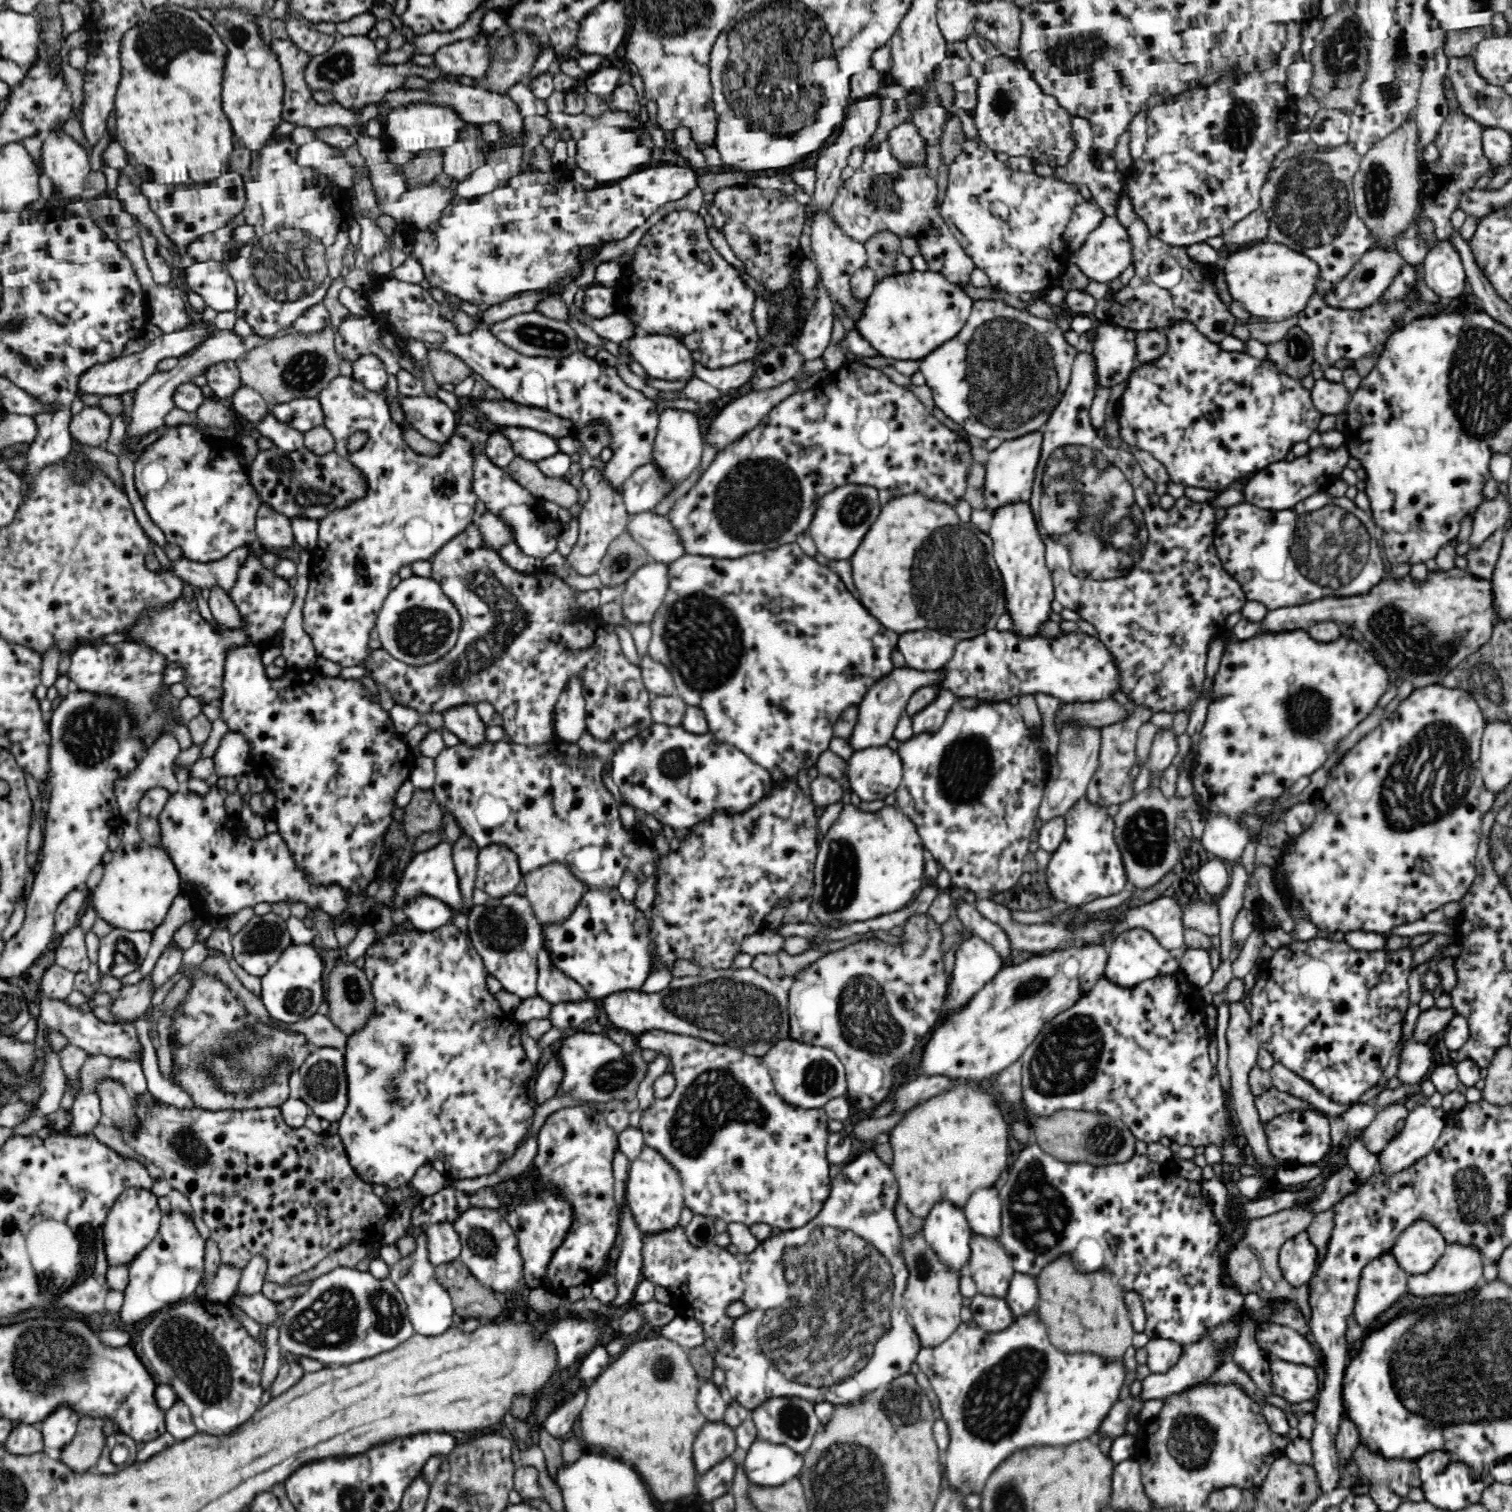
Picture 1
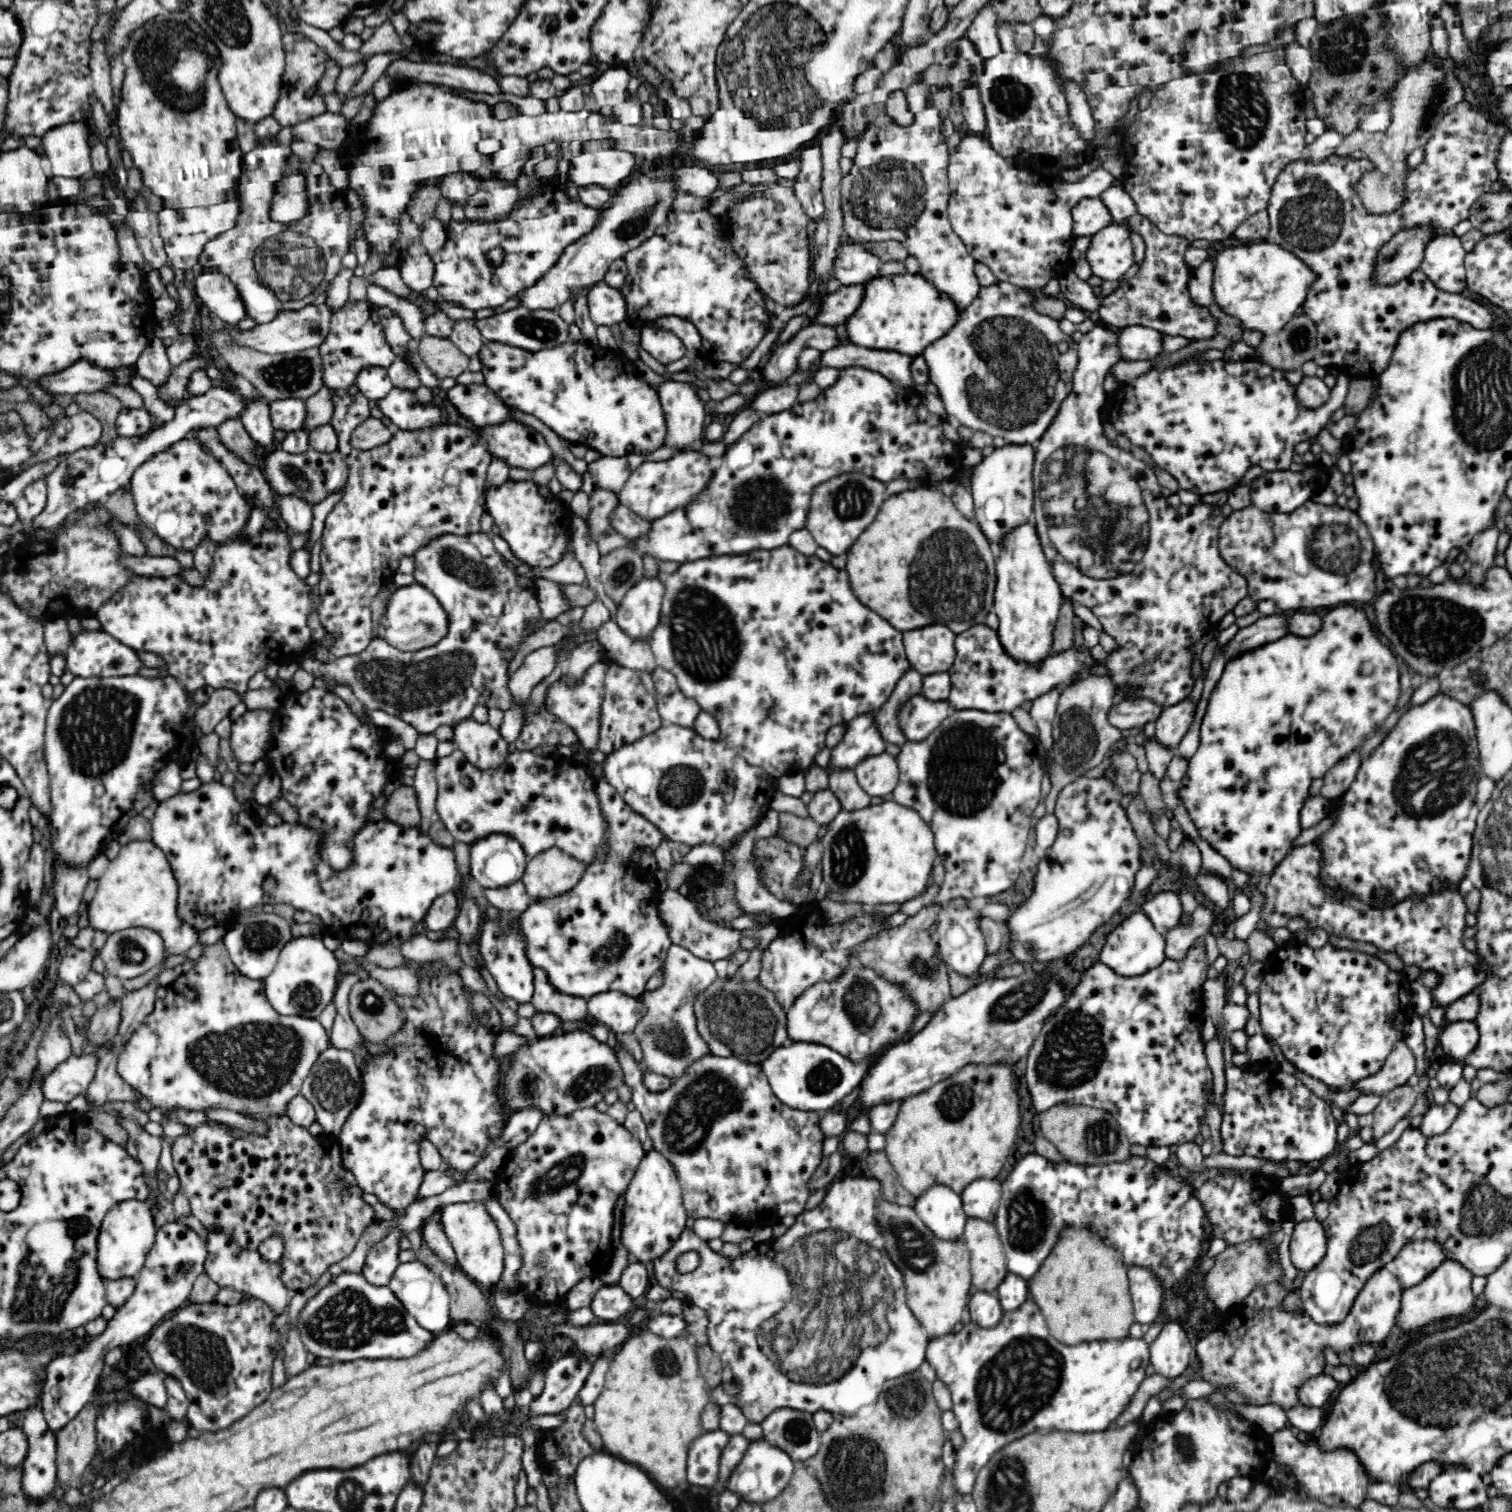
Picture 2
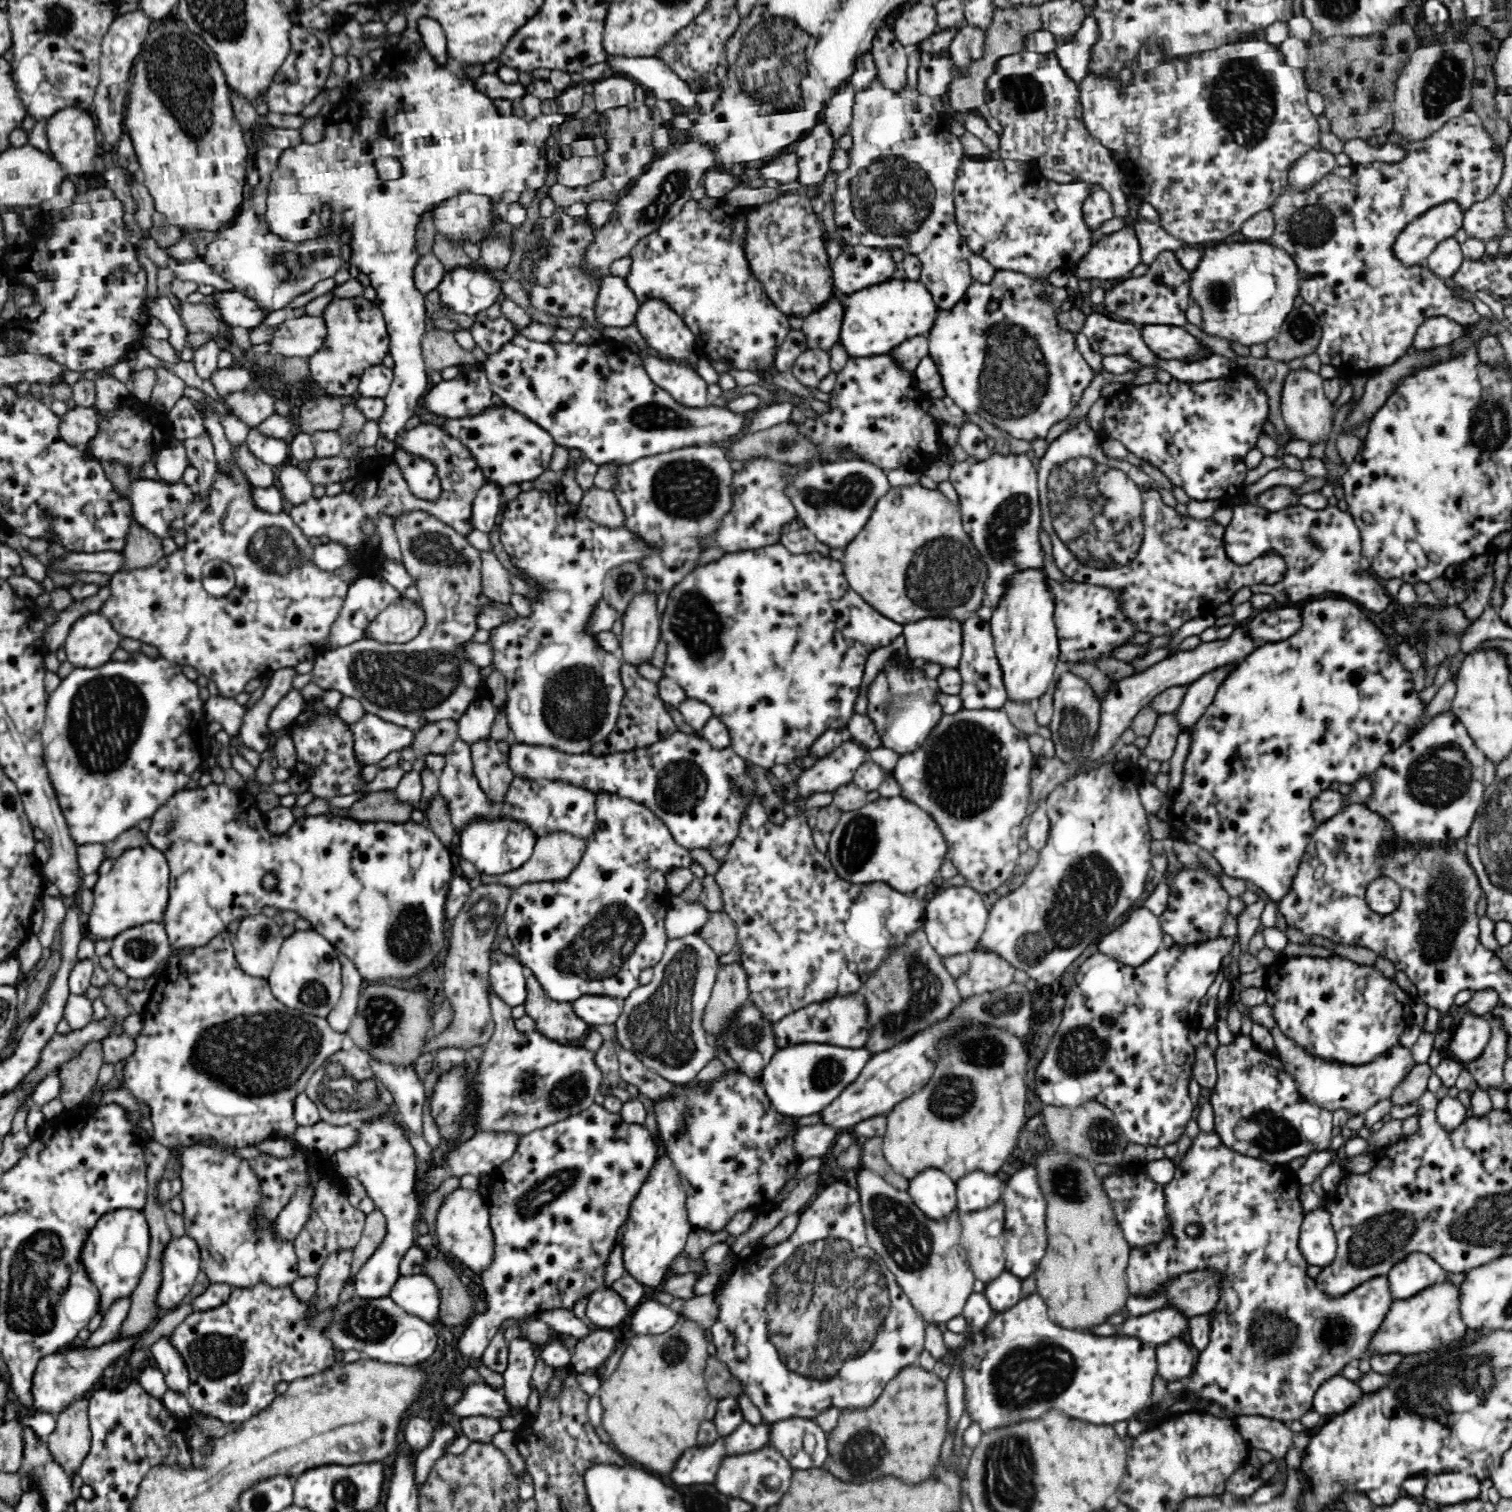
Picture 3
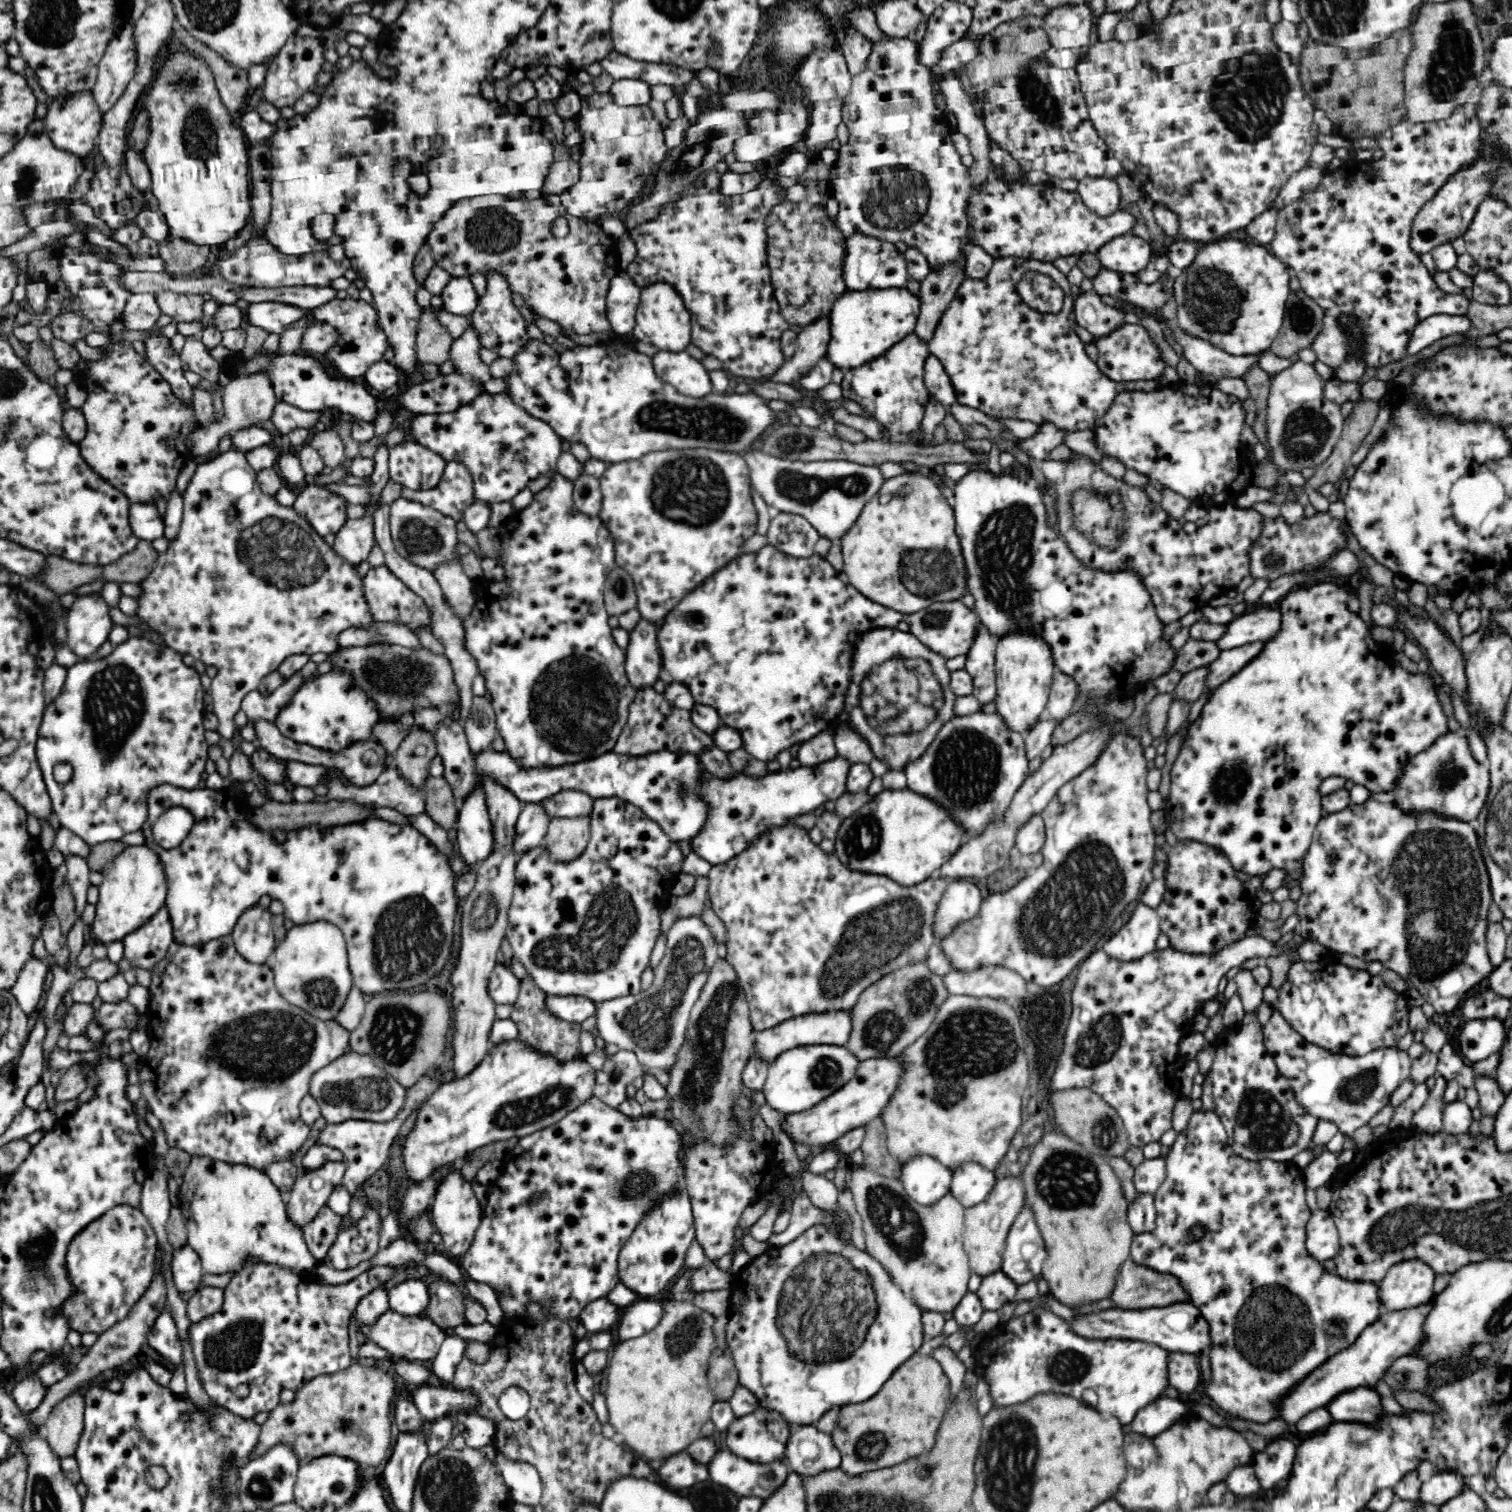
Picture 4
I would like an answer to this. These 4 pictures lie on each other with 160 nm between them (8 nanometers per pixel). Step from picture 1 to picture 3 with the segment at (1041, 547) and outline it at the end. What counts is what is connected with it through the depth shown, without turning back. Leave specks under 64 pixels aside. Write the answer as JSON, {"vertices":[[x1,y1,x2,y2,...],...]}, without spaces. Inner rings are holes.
{"vertices":[[1024,568,1014,572,1004,580,1004,594,993,608,989,620,1004,684,1012,702,1036,703,1054,682,1060,649,1054,620,1055,596,1047,578,1041,568]]}

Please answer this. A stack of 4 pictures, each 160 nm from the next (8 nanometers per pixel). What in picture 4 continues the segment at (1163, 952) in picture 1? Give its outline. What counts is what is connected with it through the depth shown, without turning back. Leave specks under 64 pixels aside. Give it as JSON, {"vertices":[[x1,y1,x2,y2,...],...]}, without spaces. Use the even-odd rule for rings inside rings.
{"vertices":[[1139,903,1128,924,1104,942,1108,956,1130,962,1156,950,1156,940,1161,935,1161,920,1153,908]]}

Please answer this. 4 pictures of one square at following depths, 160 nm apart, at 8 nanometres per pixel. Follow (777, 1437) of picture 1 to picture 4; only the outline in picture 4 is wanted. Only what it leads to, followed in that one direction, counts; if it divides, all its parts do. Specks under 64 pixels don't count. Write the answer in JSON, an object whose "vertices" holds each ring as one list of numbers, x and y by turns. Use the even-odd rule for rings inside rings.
{"vertices":[[791,1425,790,1434,784,1444,785,1461,790,1472,798,1473,801,1476,814,1476,826,1470,835,1469,840,1466,841,1455,834,1446,831,1433,825,1433,812,1425]]}

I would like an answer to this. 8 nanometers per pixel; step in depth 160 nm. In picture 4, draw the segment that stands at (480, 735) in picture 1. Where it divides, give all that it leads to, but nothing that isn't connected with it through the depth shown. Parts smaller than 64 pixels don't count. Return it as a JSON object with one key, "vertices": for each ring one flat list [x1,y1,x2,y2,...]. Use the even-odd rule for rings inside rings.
{"vertices":[[482,777,479,782,484,791,489,819,494,828,496,846,493,853,478,864,476,882,469,895,458,906,458,920,460,921,460,949,458,960,450,974,452,985,451,1012,454,1033,452,1043,454,1049,454,1072,457,1078,472,1072,489,1050,489,1038,495,1015,496,1003,488,992,488,983,492,969,501,961,500,946,508,922,508,910,515,889,515,866,518,855,512,851,516,820,520,814,522,801,505,786,492,780,492,777]]}

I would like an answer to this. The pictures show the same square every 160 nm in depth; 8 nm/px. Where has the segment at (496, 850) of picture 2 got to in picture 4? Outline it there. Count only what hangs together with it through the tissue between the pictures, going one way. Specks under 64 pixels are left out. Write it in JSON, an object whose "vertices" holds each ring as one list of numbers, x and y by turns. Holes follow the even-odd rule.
{"vertices":[[480,786,474,788,461,805,454,826,458,835,457,852,467,867,476,867,493,853,496,846,484,791],[540,803,523,804,518,820,514,824,512,851,518,855,518,858,542,844,547,834,548,823,548,815]]}

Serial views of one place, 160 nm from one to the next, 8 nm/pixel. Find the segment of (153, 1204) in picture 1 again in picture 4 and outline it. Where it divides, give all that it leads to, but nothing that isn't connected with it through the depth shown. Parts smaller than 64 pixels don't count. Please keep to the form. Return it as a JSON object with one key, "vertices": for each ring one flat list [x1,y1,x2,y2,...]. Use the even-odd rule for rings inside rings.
{"vertices":[[126,1204,112,1208,79,1232,65,1259,77,1291,60,1307,60,1311,72,1319,71,1330,99,1335,129,1316,132,1306,140,1300,154,1276,158,1248,156,1231,148,1218,139,1209]]}

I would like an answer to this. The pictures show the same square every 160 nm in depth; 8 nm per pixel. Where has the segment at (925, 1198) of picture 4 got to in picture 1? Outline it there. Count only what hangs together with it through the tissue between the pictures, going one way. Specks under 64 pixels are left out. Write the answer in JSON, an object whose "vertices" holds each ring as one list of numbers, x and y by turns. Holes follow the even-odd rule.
{"vertices":[[940,1202,923,1222,923,1238,950,1271,966,1272,974,1235,965,1213,950,1202]]}

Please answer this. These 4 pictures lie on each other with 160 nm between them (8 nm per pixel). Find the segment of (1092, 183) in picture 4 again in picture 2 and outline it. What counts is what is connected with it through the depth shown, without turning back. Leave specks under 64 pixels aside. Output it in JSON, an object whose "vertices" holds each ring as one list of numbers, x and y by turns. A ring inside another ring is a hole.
{"vertices":[[1098,197,1082,198,1072,208,1071,216,1076,237,1090,238,1094,232,1099,232,1114,223,1110,211]]}

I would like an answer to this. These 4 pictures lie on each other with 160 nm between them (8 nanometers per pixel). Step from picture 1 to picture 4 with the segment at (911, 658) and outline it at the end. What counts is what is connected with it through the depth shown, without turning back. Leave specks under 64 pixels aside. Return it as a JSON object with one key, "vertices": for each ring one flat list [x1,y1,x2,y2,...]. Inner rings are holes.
{"vertices":[[958,600,954,602,940,602,940,604,932,604,930,608,925,608,906,616,906,624,910,626,910,633,914,632,914,637,920,643,926,645,928,649,942,655,945,659,954,658,955,656,962,656,970,650,974,636,976,636,976,624,978,624,979,617,977,614]]}

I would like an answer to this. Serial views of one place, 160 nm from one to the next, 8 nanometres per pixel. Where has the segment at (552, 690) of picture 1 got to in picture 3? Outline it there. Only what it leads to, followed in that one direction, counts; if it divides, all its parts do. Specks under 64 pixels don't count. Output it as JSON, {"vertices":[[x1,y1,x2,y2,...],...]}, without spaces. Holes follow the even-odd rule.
{"vertices":[[416,511,413,513,406,513,401,517,397,518,394,525,398,540,401,546,401,553,403,556,403,564,408,571,410,578,414,579,414,586,417,588,419,596,421,597,421,605,426,613,426,624,425,627,420,631,420,634,407,642,406,644,386,644,373,638,362,638,358,639,352,644,337,648,336,650,323,651,322,656,316,656,312,660,313,667,310,671,310,681,314,682,326,691,338,691,342,693,344,697,354,698,362,703,364,709,385,722,408,728,414,732,422,730,424,726,428,724,434,724,434,722,440,722,440,720,454,720,458,722,462,716,466,713,466,710,476,702,485,696,486,692,486,679,488,676,482,675,481,671,484,669,482,666,476,666,464,652,465,646,468,643,474,643,473,638,478,630,481,628,478,626,477,620,481,613,486,608,500,608,494,600,486,596,483,593,481,585,481,552,476,549,473,545,468,543,467,537,457,533,450,525,442,523,438,518,426,513,424,511],[628,662,622,664,620,668,620,681,624,687,624,697,621,701,617,724,613,733,610,733,604,742,598,742,594,744,594,747,588,748,586,753,592,756,606,756,610,753,650,747,677,732,677,728,673,724,670,714,666,712,665,704,659,696,657,683,644,678,636,671,636,667]]}

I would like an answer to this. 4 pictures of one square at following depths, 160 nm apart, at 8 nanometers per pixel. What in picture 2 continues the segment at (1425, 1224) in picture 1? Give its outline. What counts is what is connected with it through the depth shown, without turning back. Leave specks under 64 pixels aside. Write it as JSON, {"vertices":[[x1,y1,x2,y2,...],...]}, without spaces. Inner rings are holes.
{"vertices":[[1430,1239,1407,1243,1392,1260,1391,1267,1404,1288,1416,1286,1446,1259,1442,1245]]}

